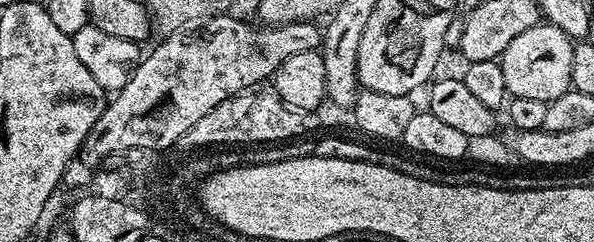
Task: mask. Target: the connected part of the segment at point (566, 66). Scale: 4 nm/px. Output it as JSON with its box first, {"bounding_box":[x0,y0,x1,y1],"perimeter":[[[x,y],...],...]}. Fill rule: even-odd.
{"bounding_box":[500,21,574,103],"perimeter":[[[545,21],[520,33],[520,37],[516,37],[516,41],[512,41],[500,57],[507,92],[513,97],[529,97],[531,101],[551,103],[571,90],[573,48],[574,43],[563,31]]]}

